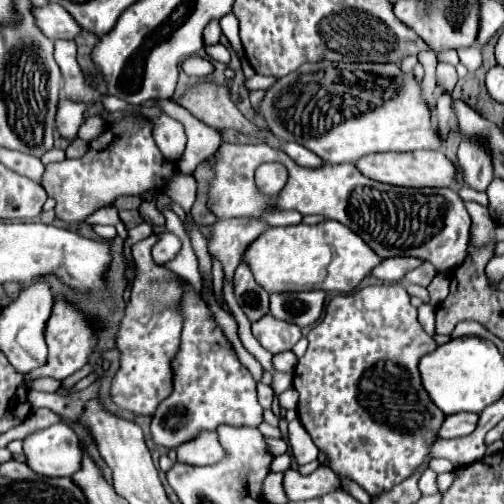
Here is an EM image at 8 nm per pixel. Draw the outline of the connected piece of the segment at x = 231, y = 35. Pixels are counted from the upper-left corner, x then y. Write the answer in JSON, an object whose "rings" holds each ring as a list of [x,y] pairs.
{"rings":[[[232,13],[224,15],[224,17],[220,19],[220,29],[222,29],[222,33],[226,35],[226,39],[230,41],[232,49],[236,51],[236,55],[238,55],[238,59],[240,59],[240,63],[242,63],[242,61],[244,61],[244,49],[242,49],[240,37],[238,37],[238,19],[236,19]]]}

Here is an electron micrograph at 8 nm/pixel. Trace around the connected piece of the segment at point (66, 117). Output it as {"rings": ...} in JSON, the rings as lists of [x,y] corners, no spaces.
{"rings":[[[60,99],[58,115],[56,115],[56,125],[58,125],[58,131],[64,133],[66,139],[74,139],[74,137],[76,137],[78,127],[80,127],[82,121],[84,121],[84,111],[86,111],[88,107],[90,107],[90,105],[72,103],[72,101],[68,101],[68,99]]]}

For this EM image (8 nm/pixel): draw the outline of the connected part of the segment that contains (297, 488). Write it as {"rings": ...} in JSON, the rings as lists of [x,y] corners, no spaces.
{"rings":[[[318,467],[314,473],[306,477],[302,477],[296,469],[288,469],[284,471],[282,487],[288,501],[302,501],[302,499],[318,497],[320,493],[328,493],[332,489],[338,489],[340,481],[328,467]]]}

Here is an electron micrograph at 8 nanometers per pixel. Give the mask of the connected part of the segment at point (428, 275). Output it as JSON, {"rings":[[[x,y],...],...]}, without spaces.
{"rings":[[[424,263],[420,265],[420,269],[414,269],[408,273],[408,277],[404,277],[404,283],[416,283],[416,285],[422,285],[422,287],[428,287],[430,281],[434,279],[436,275],[436,269],[432,263]]]}

